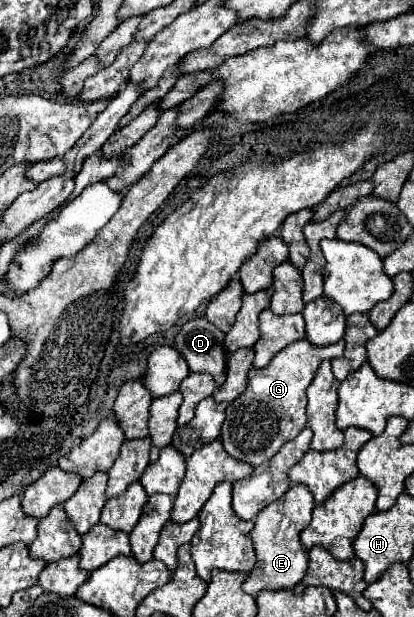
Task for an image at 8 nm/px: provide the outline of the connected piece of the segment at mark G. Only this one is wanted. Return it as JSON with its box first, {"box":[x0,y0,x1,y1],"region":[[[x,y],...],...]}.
{"box":[221,339,345,467],"region":[[[301,339],[293,345],[287,345],[281,353],[277,353],[277,357],[273,357],[273,361],[267,367],[251,371],[245,393],[231,401],[225,411],[227,417],[221,427],[221,443],[225,451],[233,459],[257,467],[269,461],[283,443],[297,437],[307,421],[305,389],[313,381],[321,361],[341,357],[343,349],[345,349],[343,341],[325,347],[315,347],[309,345],[307,339]]]}

